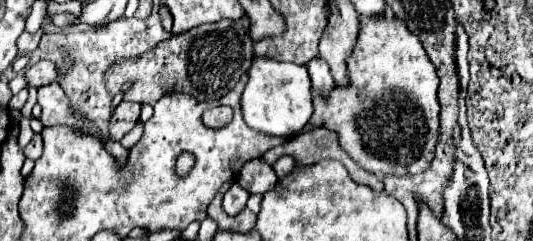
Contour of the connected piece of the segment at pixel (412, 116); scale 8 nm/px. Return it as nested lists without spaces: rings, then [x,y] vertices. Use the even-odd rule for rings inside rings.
[[[370,16],[360,20],[360,34],[356,38],[354,50],[346,60],[348,66],[348,86],[334,86],[334,90],[324,98],[320,92],[312,94],[314,116],[310,124],[298,134],[310,132],[314,128],[328,128],[338,134],[340,148],[364,170],[376,176],[408,176],[424,172],[434,156],[434,146],[438,142],[438,76],[436,68],[426,56],[422,42],[414,36],[402,20],[386,16]]]

